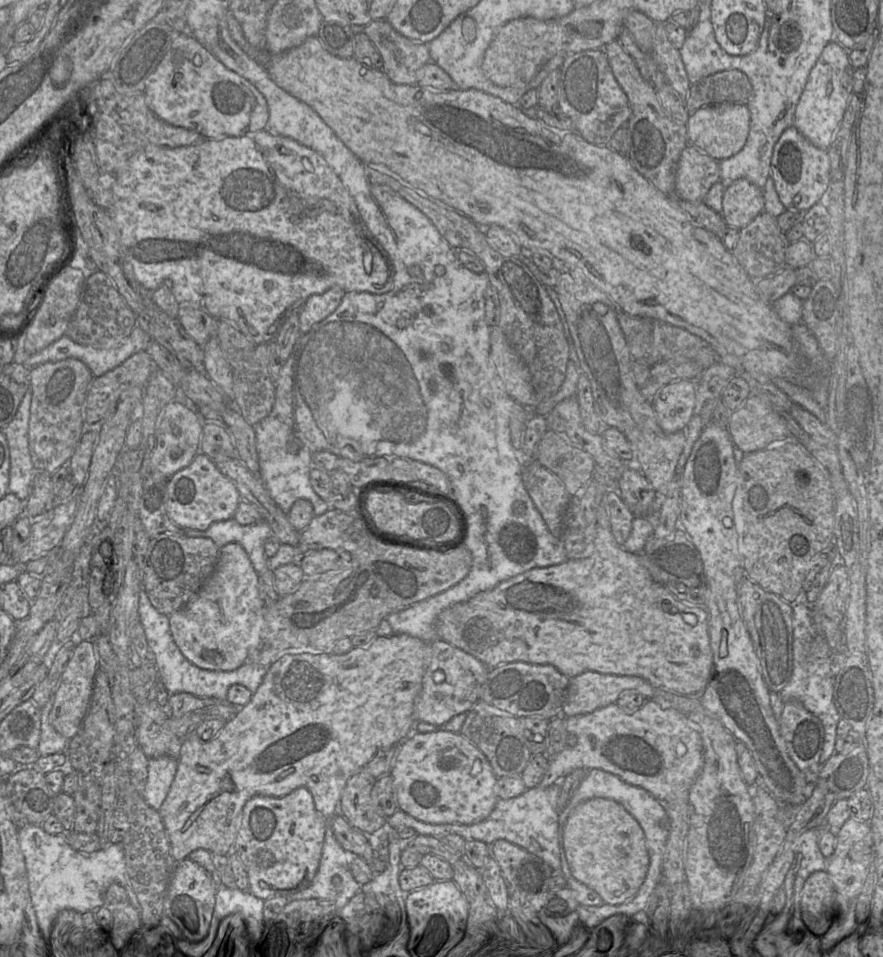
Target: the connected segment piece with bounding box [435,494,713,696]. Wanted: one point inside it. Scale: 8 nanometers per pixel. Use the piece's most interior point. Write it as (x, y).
(605, 613)

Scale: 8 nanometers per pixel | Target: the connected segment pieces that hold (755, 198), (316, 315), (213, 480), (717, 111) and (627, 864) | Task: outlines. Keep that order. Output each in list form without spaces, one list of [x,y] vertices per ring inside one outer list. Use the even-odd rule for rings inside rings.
[[[744,178],[728,186],[722,199],[722,216],[727,226],[742,229],[764,211],[763,190]]]
[[[332,287],[321,294],[310,296],[299,313],[301,334],[308,332],[314,324],[332,314],[345,293],[340,287]]]
[[[201,451],[187,467],[176,472],[167,482],[166,511],[169,518],[183,530],[204,531],[215,522],[233,519],[241,500],[234,483],[223,475],[211,458]]]
[[[741,103],[709,105],[690,113],[686,127],[690,144],[715,160],[723,160],[737,154],[745,145],[750,129],[750,111]]]
[[[592,798],[576,805],[564,826],[559,826],[559,849],[561,872],[595,891],[603,904],[621,904],[631,898],[644,882],[649,868],[649,854],[641,826],[620,803],[611,799]]]

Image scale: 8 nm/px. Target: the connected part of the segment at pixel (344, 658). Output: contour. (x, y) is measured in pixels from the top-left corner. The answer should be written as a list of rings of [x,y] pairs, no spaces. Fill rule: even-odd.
[[[393,634],[391,636],[380,636],[376,637],[370,645],[367,647],[353,647],[349,652],[342,654],[342,655],[336,655],[334,653],[319,653],[319,654],[311,654],[309,652],[301,653],[301,654],[286,654],[280,657],[276,662],[271,664],[268,668],[268,671],[263,679],[262,684],[257,689],[257,691],[253,694],[251,701],[243,706],[238,708],[238,712],[229,720],[226,722],[226,725],[222,729],[222,731],[219,733],[219,735],[207,742],[202,741],[198,735],[195,733],[195,731],[191,732],[183,741],[183,745],[180,752],[180,757],[178,758],[178,768],[177,772],[174,778],[174,781],[171,785],[170,791],[163,802],[159,814],[161,816],[161,819],[163,821],[163,824],[165,826],[167,836],[169,839],[170,847],[171,847],[171,853],[174,858],[174,860],[178,863],[186,858],[188,858],[189,854],[193,852],[196,849],[205,849],[211,852],[212,854],[219,854],[219,855],[229,855],[232,852],[232,849],[234,847],[234,843],[236,840],[236,835],[239,829],[239,825],[241,822],[242,814],[243,814],[243,808],[246,804],[246,802],[256,795],[264,795],[264,796],[271,796],[271,797],[284,797],[288,794],[290,794],[292,791],[299,787],[306,787],[312,794],[316,810],[319,811],[326,817],[327,819],[331,819],[333,816],[339,813],[339,803],[342,796],[342,792],[347,784],[347,781],[351,776],[353,776],[355,773],[357,773],[360,769],[364,768],[368,762],[370,762],[379,752],[387,750],[391,748],[392,746],[399,745],[402,741],[404,741],[406,738],[408,738],[413,732],[415,732],[415,716],[414,716],[414,703],[415,699],[417,698],[421,687],[422,687],[422,680],[426,671],[426,668],[430,661],[430,644],[426,643],[416,637],[412,637],[407,634]]]

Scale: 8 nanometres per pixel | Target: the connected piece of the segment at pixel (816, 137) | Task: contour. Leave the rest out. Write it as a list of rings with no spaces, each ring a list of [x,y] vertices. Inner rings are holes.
[[[832,40],[812,68],[794,114],[793,126],[814,146],[827,150],[831,145],[853,94],[853,74],[849,52]]]

